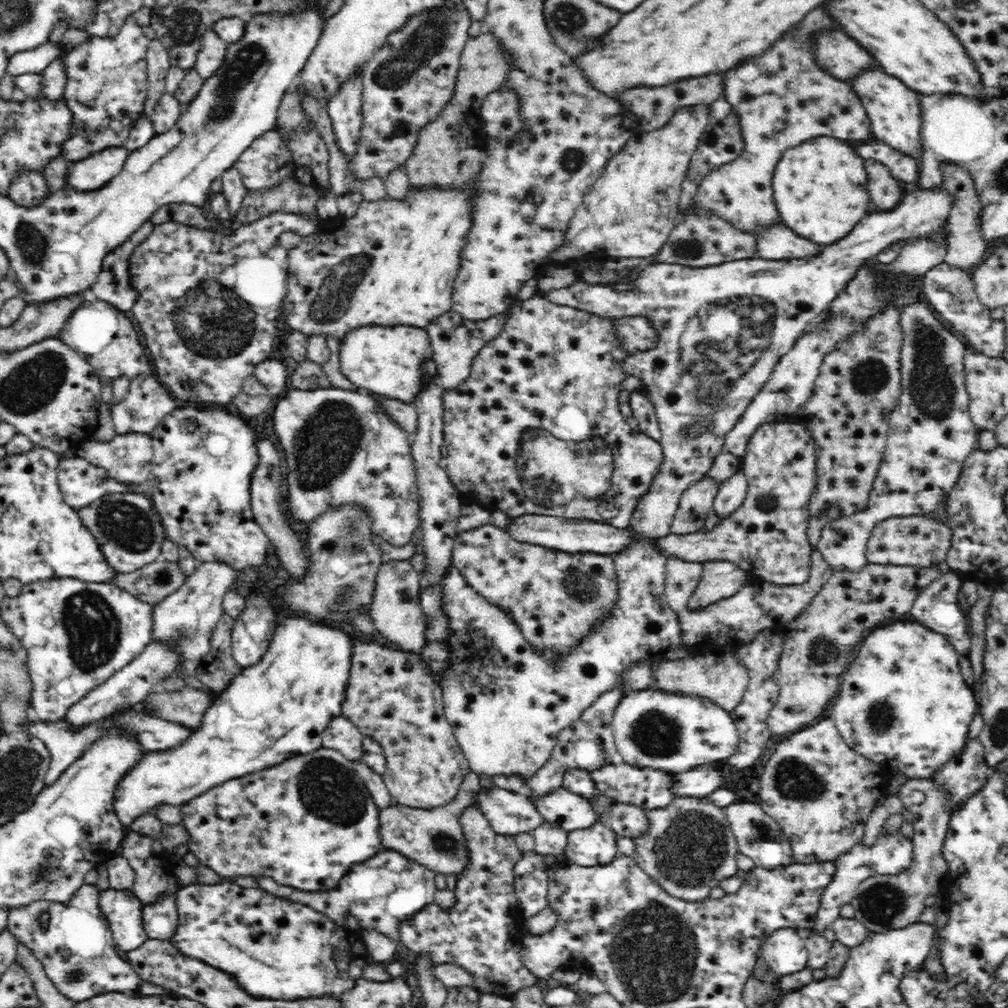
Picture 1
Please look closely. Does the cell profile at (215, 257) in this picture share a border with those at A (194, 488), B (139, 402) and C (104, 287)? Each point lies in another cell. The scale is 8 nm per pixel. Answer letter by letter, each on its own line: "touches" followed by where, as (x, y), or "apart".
A: touches (204, 408)
B: touches (169, 394)
C: touches (126, 268)

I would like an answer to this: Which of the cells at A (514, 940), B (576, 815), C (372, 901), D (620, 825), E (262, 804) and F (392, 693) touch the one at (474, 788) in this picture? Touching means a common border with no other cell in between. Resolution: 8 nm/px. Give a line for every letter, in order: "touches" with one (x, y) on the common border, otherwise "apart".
A: touches (463, 836)
B: apart
C: touches (411, 859)
D: apart
E: touches (378, 829)
F: touches (434, 807)

